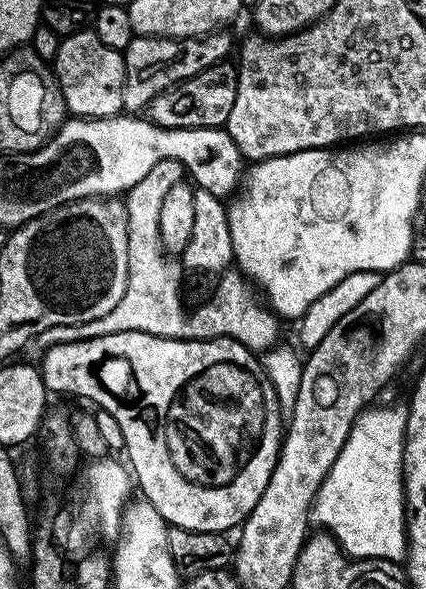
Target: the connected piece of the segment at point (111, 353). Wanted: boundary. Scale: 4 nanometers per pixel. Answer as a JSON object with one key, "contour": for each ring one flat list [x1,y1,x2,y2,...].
{"contour":[[115,332,98,338,88,338,82,342,55,344,40,355,39,369,46,391,57,394,78,394,89,402,94,402,97,410,106,410,115,416,125,441,124,457,128,469,135,479,135,486,141,489,140,497,149,502,159,516,169,526,187,528,195,532,229,532,229,529,240,527,245,517,259,504,259,496,267,488,267,480,271,480,271,472,281,453,283,441,283,415,279,408,279,400,271,380,261,367,260,357,254,351,248,350,234,338,160,338,147,332]]}

